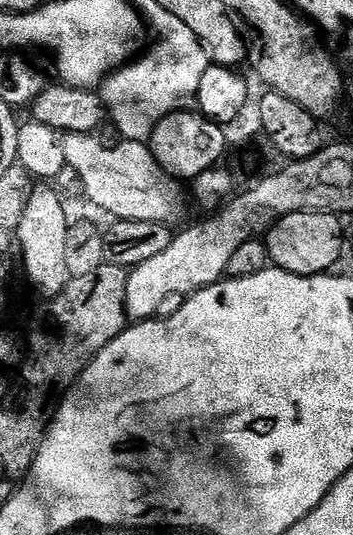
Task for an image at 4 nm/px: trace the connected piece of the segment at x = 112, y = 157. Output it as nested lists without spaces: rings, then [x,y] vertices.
[[[66,135],[62,144],[66,166],[78,174],[87,197],[100,210],[115,215],[115,220],[135,219],[170,225],[181,213],[179,180],[166,173],[146,143],[118,141],[115,147],[105,147],[94,135]]]

